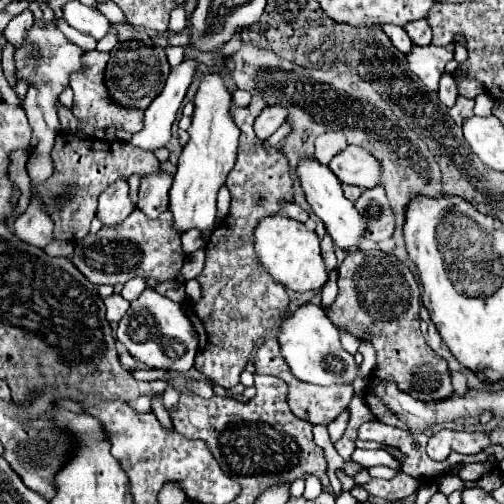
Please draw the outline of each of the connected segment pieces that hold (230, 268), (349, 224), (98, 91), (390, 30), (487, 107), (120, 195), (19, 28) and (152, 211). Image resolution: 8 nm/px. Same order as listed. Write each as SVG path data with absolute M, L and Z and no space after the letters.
M253 96L249 108L233 108L233 120L241 128L241 138L235 168L225 182L233 198L231 212L221 230L215 230L207 242L205 268L197 276L203 298L189 312L201 340L195 368L223 388L239 384L239 374L245 370L255 344L263 342L271 330L281 326L289 308L285 288L259 266L253 250L253 228L257 222L277 214L281 200L293 200L287 158L279 148L263 148L253 132L253 120L263 108L265 100L259 96Z
M301 156L301 160L299 160L295 172L297 172L299 184L301 184L303 192L305 192L305 198L307 198L307 202L309 202L311 210L323 220L323 224L325 224L329 236L333 238L335 246L339 246L339 248L343 248L343 250L355 250L355 248L359 248L357 242L359 242L359 238L363 236L365 226L367 226L367 224L365 224L365 218L355 210L353 202L343 196L341 182L339 182L337 176L329 170L329 166L321 164L321 162L319 162L317 158L313 158L313 156Z
M87 50L81 56L81 72L73 72L73 76L69 76L69 86L75 92L75 102L73 102L73 114L87 122L89 126L97 126L97 128L107 128L111 124L115 124L117 128L125 128L129 132L137 132L143 126L143 112L141 110L129 110L129 108L121 108L117 104L113 104L107 96L107 90L103 86L103 70L105 64L109 60L109 52L99 52L99 50Z
M383 26L383 30L385 30L385 34L389 36L389 40L391 40L403 54L407 54L407 52L411 50L411 40L409 40L409 36L407 36L407 32L405 32L403 28L399 28L399 26Z
M479 94L475 98L475 114L477 116L489 116L491 114L491 108L493 108L493 100L489 98L489 94Z
M117 180L99 196L97 218L103 226L121 224L133 212L133 202L129 200L129 186L127 180Z
M23 10L19 16L15 16L7 24L7 28L3 30L3 36L7 38L7 42L11 42L15 48L19 48L25 42L25 36L27 36L31 24L33 24L33 14L29 10Z
M157 172L141 178L137 208L143 210L149 218L159 218L167 210L171 184L173 176L169 172Z

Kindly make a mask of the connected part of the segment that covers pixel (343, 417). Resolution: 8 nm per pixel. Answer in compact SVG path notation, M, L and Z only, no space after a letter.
M345 408L329 426L327 426L327 430L329 430L329 436L331 436L331 442L335 442L337 438L341 438L343 436L343 432L345 432L345 428L347 428L347 424L349 424L349 410Z

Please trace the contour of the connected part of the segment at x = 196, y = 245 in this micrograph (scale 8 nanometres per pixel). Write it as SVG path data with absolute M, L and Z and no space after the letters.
M191 229L183 233L181 241L183 244L183 251L187 256L201 248L204 243L201 237L201 232L197 229Z

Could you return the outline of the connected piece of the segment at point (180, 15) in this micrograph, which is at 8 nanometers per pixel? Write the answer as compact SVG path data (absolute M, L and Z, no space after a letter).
M173 8L171 22L169 22L169 30L171 32L179 32L183 28L185 28L185 10L183 8Z

